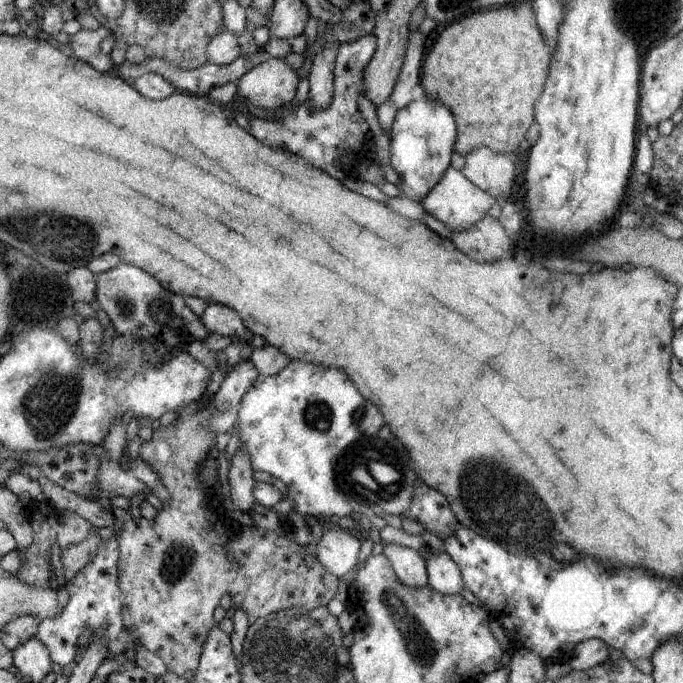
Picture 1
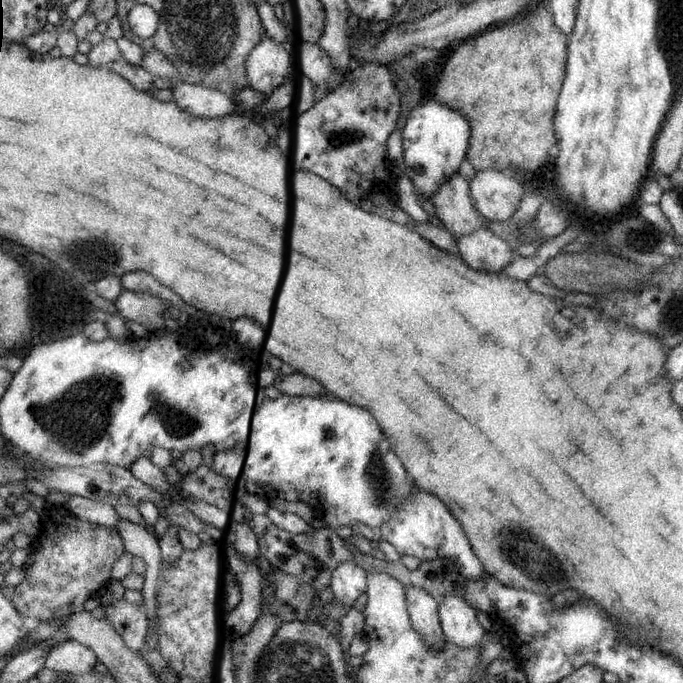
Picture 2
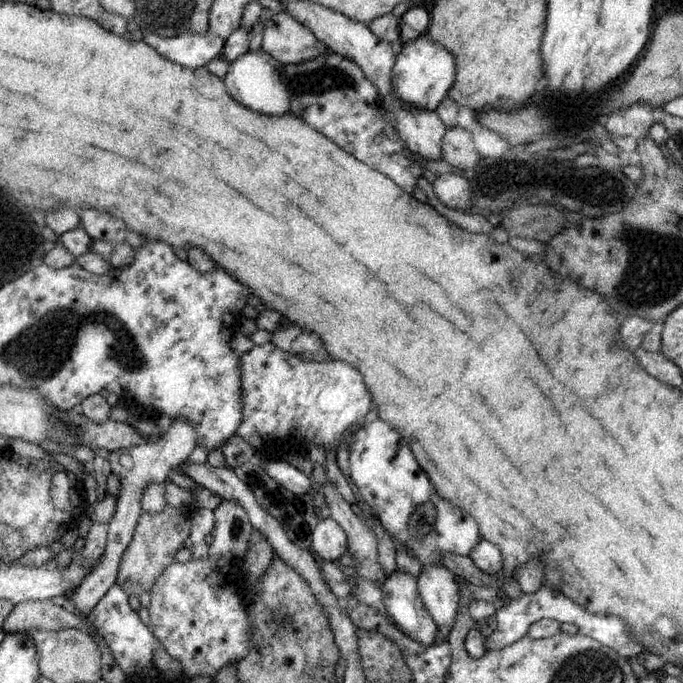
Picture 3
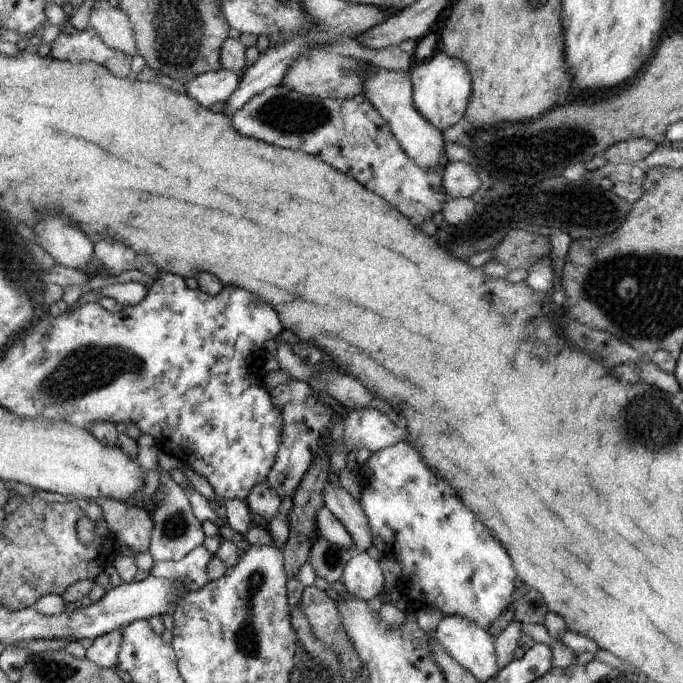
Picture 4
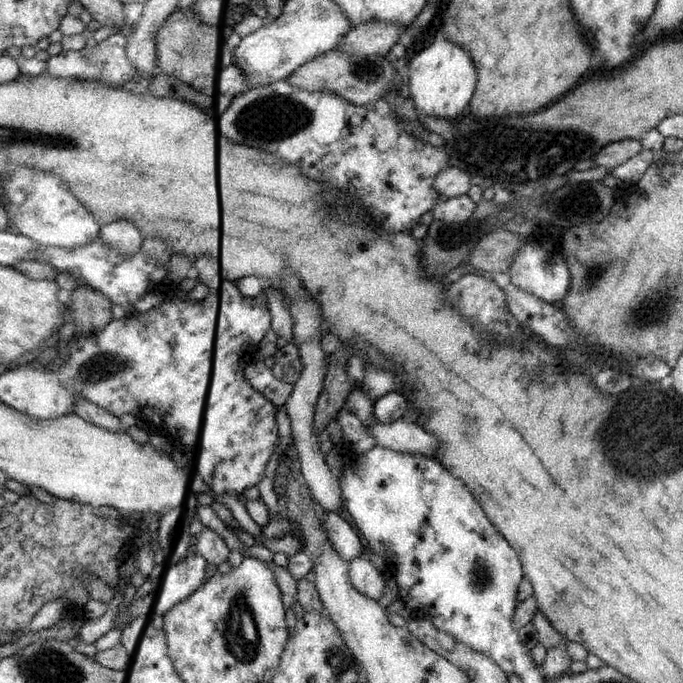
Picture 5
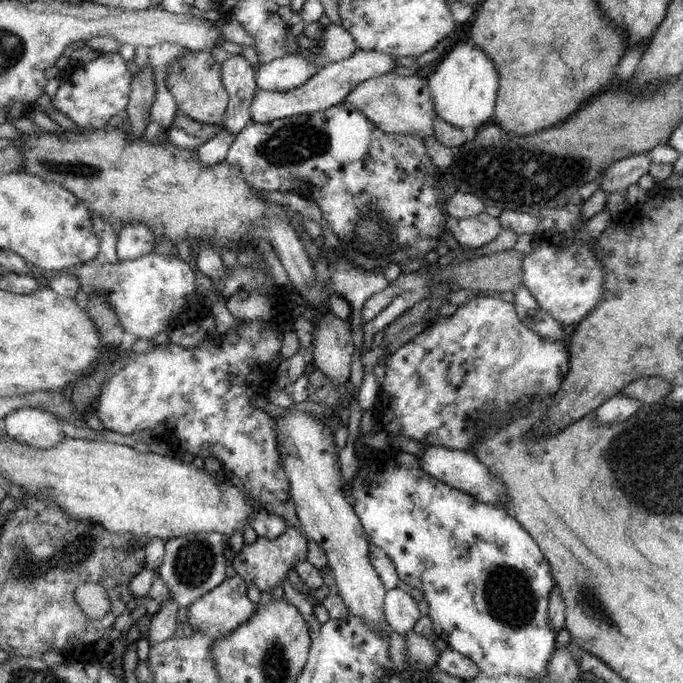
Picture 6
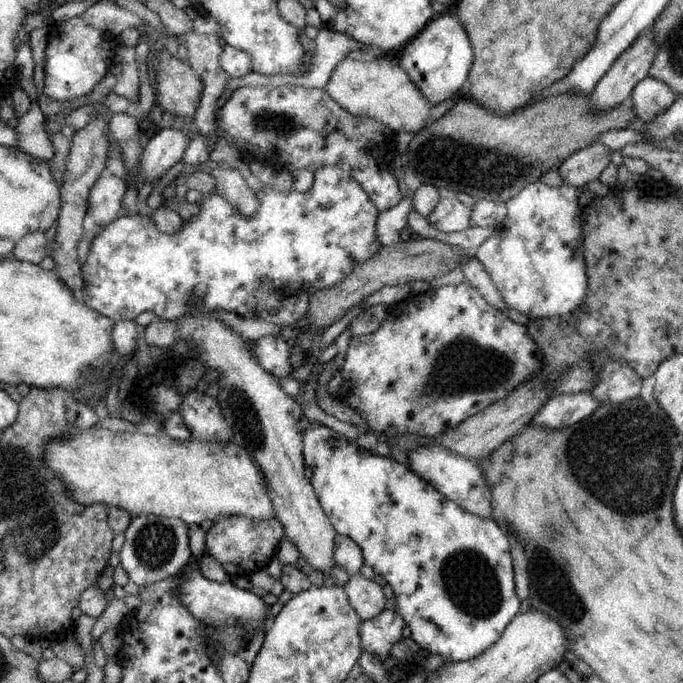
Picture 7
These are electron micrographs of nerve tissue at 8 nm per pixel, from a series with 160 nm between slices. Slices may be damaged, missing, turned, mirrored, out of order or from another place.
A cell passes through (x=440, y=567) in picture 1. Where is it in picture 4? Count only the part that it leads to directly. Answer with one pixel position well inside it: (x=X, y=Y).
(x=475, y=649)

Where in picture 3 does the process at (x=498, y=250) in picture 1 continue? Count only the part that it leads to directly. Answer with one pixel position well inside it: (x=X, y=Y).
(x=454, y=190)

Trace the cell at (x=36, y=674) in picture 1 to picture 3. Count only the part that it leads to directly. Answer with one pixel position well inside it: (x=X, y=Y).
(x=16, y=667)

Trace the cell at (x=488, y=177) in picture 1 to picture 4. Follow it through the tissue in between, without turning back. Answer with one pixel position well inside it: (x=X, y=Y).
(x=462, y=179)

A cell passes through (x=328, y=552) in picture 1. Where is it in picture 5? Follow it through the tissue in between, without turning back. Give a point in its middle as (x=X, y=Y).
(x=364, y=577)

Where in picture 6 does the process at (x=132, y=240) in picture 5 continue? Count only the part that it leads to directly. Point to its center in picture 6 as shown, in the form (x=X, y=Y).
(x=135, y=240)

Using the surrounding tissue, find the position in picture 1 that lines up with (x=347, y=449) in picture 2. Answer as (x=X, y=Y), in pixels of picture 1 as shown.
(x=336, y=428)

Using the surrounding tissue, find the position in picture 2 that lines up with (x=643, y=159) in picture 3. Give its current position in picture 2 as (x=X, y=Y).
(x=669, y=209)

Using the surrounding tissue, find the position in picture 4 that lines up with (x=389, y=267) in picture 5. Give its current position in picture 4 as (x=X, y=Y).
(x=396, y=268)

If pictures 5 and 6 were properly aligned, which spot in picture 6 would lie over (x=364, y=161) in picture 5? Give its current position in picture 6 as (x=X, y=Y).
(x=383, y=182)

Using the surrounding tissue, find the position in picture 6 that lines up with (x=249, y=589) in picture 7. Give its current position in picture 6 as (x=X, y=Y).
(x=291, y=608)

